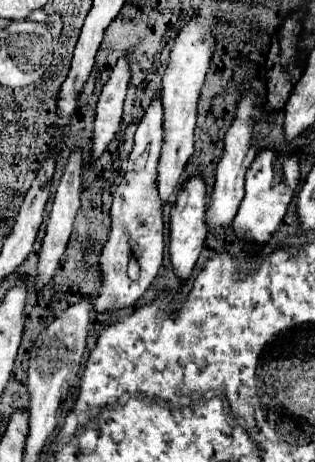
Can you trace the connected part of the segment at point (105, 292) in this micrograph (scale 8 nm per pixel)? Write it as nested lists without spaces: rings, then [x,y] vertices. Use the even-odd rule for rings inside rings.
[[[162,91],[156,93],[146,109],[134,137],[134,149],[128,159],[128,171],[114,193],[112,231],[102,249],[100,271],[102,287],[94,301],[96,311],[112,311],[134,305],[154,281],[164,255],[162,199],[158,197],[158,155],[162,151]]]

